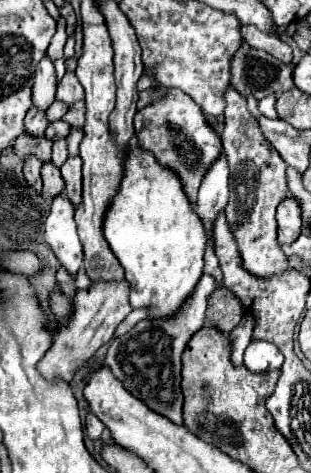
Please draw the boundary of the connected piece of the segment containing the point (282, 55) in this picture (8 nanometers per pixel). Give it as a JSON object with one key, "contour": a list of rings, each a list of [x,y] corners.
{"contour":[[[244,25],[242,27],[242,35],[244,35],[244,39],[248,43],[252,43],[252,47],[264,49],[264,51],[285,64],[291,63],[293,59],[292,49],[284,41],[280,41],[278,37],[266,35],[266,33],[262,33],[260,29],[256,29],[252,25]]]}

